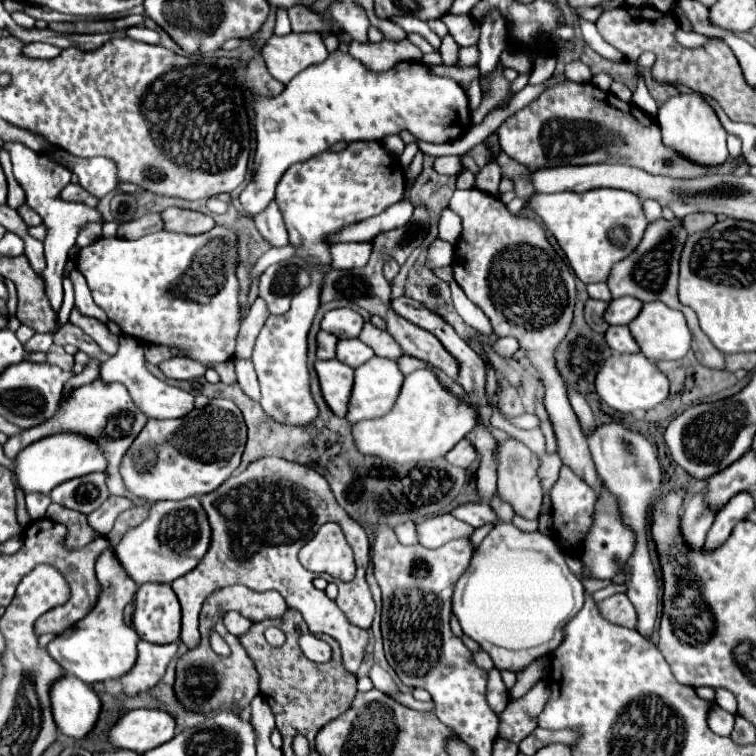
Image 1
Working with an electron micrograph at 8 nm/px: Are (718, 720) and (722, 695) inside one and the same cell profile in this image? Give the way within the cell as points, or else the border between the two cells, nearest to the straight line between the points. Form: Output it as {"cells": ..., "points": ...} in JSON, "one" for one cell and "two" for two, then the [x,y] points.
{"cells":"two","points":[[713,704],[719,705],[721,708],[723,708],[723,710],[726,710],[727,712],[736,715]]}

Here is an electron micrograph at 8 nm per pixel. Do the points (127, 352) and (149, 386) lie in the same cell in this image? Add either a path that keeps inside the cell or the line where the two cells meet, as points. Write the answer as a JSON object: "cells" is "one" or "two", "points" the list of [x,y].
{"cells":"one","points":[[137,369]]}

